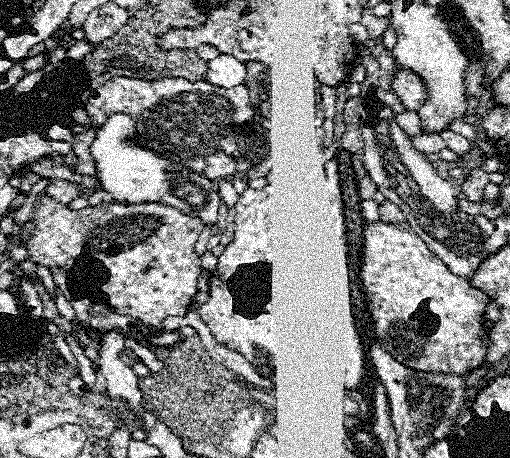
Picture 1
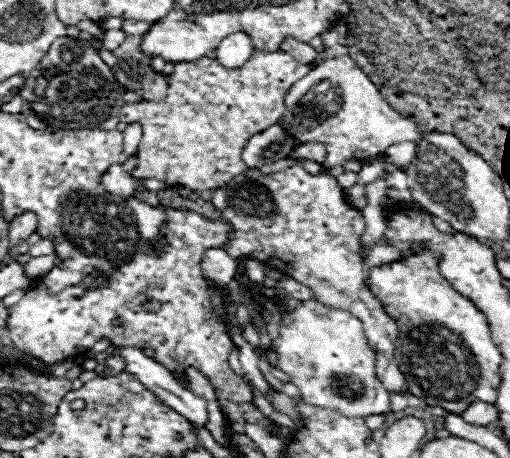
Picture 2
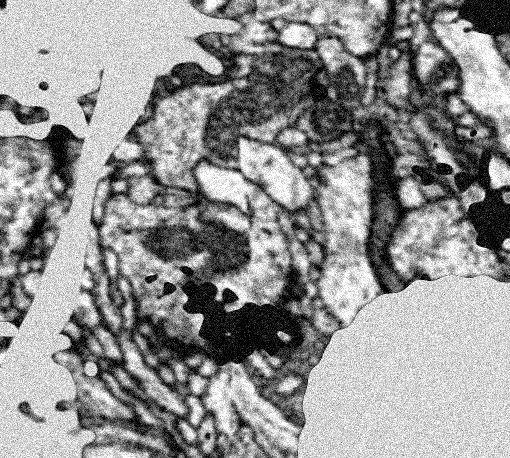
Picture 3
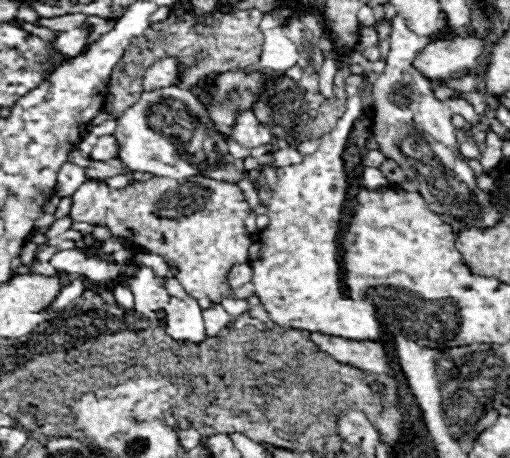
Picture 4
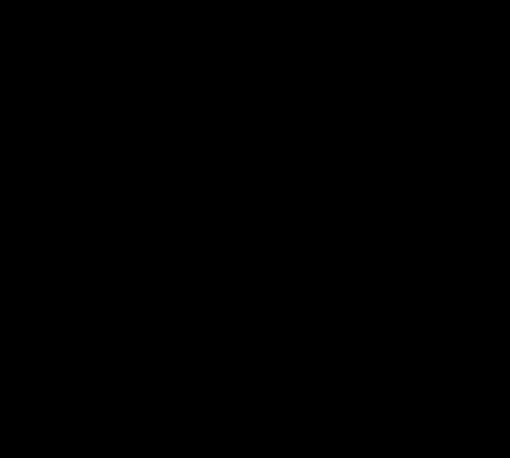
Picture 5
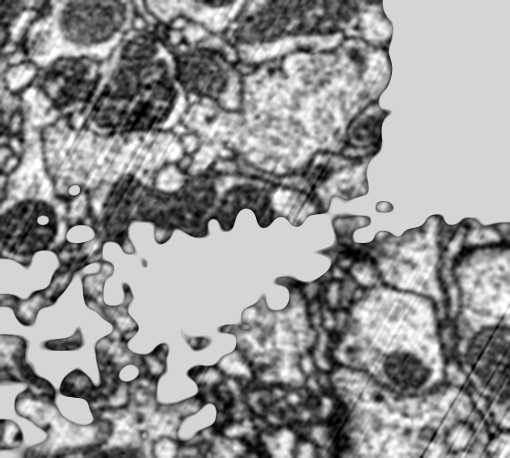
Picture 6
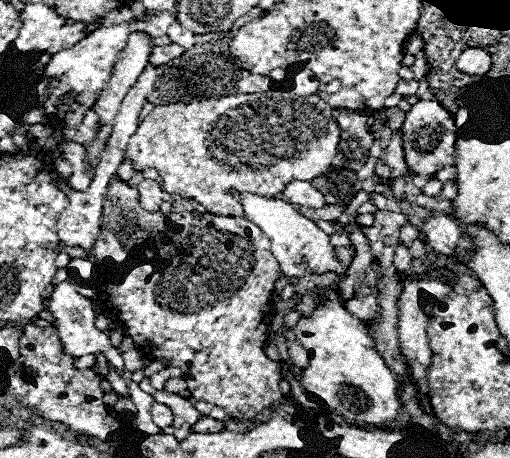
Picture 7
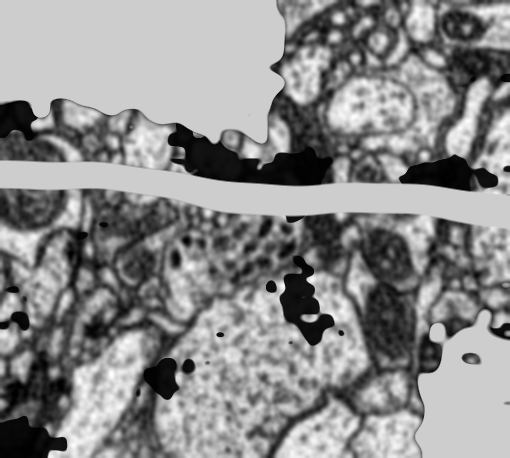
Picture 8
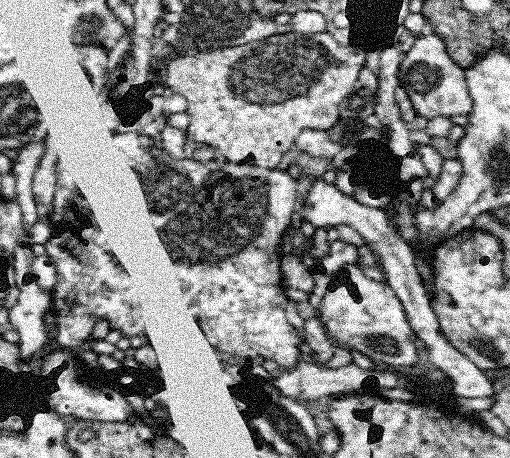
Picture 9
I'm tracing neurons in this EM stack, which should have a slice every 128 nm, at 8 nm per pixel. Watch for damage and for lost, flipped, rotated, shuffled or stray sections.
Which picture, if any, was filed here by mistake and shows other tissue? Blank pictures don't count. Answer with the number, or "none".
8

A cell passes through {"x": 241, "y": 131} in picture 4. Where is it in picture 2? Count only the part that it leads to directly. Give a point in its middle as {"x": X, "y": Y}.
{"x": 299, "y": 224}

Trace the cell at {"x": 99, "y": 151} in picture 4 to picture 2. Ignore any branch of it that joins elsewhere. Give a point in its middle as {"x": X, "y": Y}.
{"x": 194, "y": 140}

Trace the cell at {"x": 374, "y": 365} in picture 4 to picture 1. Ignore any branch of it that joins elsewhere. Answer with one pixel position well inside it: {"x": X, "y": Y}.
{"x": 226, "y": 357}

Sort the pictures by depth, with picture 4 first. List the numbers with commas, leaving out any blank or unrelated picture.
4, 1, 3, 7, 9, 6, 2

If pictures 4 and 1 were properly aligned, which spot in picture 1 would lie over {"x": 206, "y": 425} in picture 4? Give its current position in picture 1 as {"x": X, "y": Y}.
{"x": 133, "y": 449}

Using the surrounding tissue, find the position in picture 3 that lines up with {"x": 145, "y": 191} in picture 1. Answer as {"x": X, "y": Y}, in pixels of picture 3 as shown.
{"x": 215, "y": 191}

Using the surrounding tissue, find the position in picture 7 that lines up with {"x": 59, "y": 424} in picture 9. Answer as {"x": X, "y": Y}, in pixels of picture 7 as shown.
{"x": 79, "y": 457}

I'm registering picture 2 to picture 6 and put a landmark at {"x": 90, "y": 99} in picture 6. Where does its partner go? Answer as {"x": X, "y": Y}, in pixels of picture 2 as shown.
{"x": 25, "y": 103}

